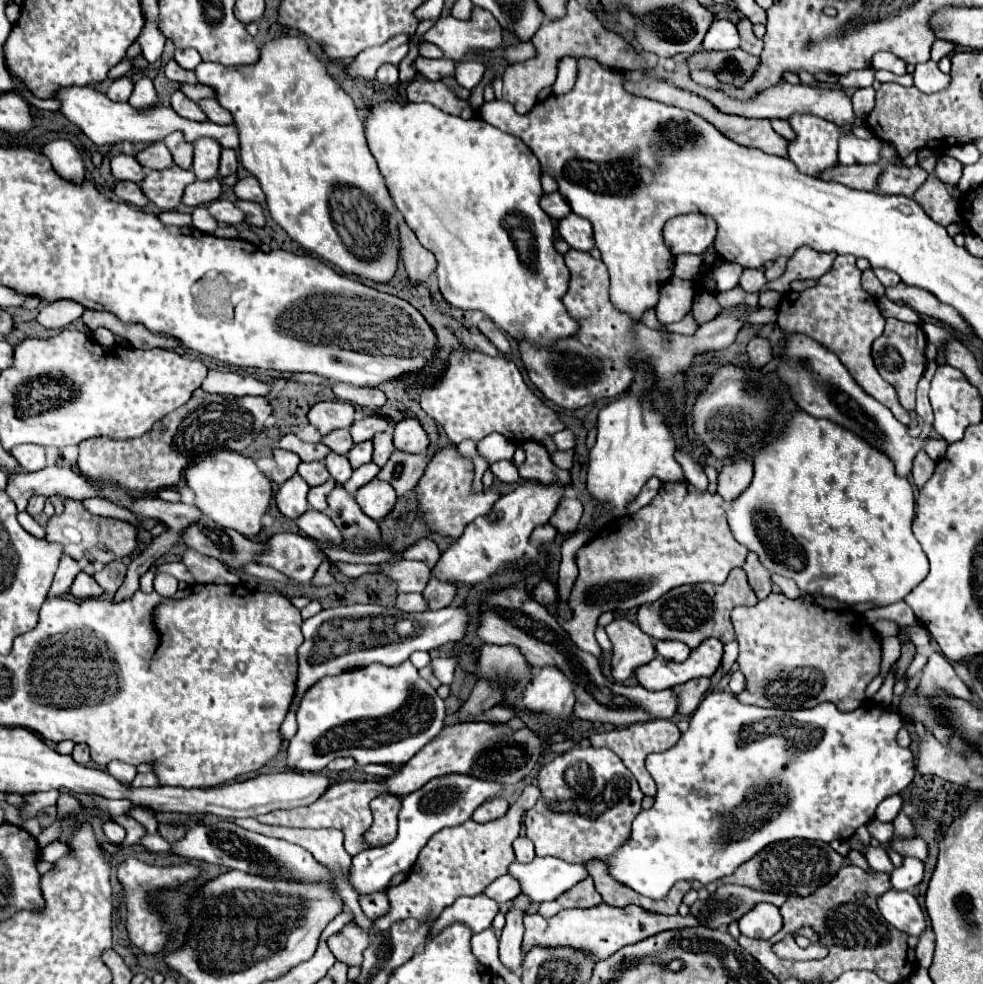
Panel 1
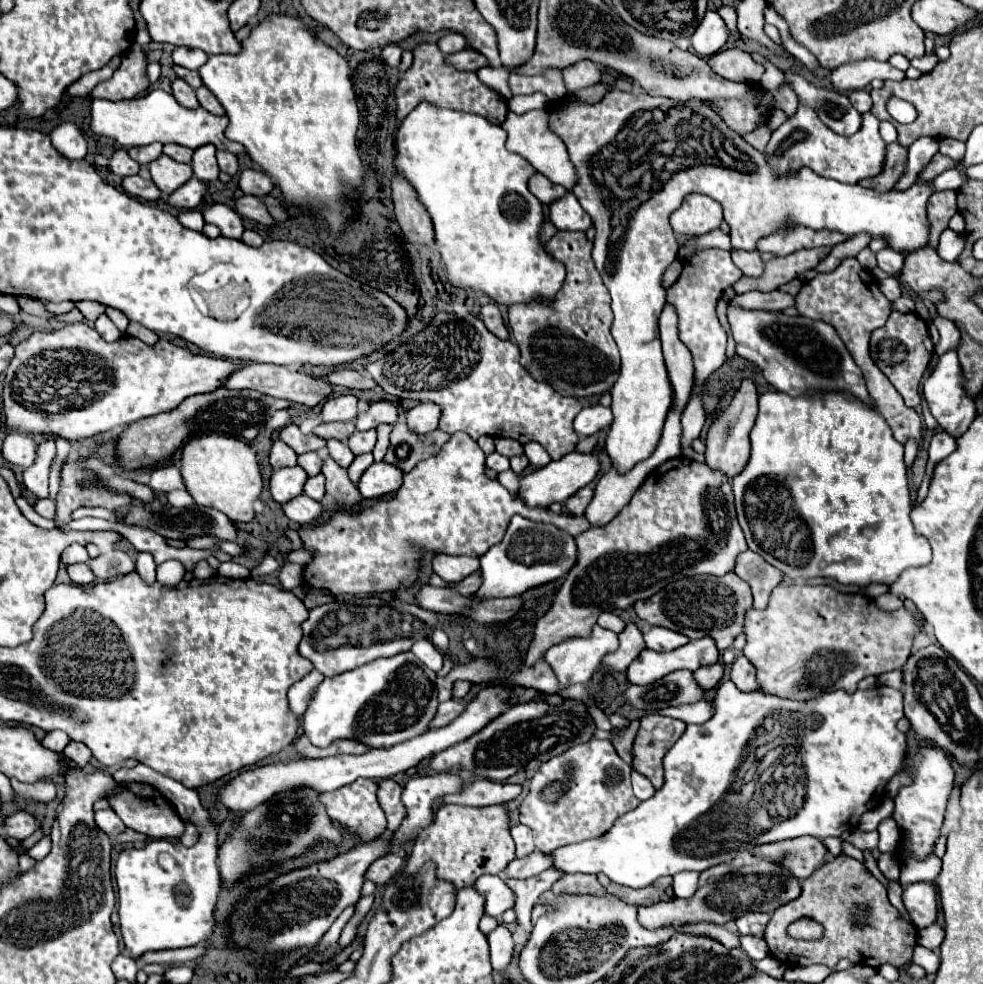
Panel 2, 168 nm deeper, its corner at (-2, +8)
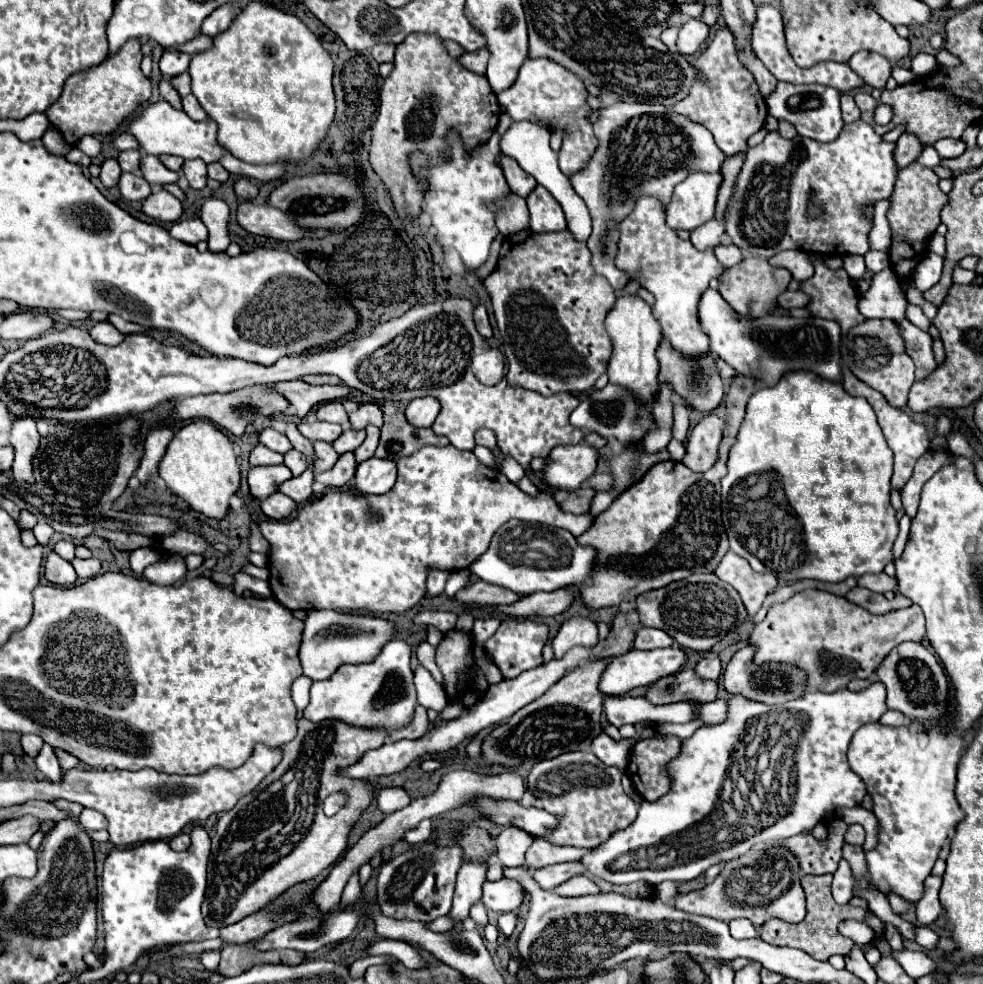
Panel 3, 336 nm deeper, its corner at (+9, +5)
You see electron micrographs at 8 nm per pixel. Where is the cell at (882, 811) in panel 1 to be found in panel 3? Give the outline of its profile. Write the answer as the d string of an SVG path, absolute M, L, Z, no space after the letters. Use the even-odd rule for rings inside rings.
M850 824L848 832L846 832L846 842L862 846L862 842L864 842L864 828L860 824Z

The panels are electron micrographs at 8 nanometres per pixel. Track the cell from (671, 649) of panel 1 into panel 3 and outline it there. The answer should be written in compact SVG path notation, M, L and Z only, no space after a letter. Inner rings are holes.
M640 628L634 638L634 648L638 650L656 650L656 648L668 648L674 640L664 632L656 628Z

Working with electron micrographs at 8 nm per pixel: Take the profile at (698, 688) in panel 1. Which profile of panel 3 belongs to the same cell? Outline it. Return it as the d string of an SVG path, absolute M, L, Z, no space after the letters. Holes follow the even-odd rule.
M702 658L694 670L704 680L718 680L718 676L722 674L722 664L720 658Z

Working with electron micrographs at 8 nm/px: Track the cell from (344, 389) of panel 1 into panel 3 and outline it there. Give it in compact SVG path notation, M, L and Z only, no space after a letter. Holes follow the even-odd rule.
M320 374L320 376L304 376L302 380L304 380L304 382L308 382L308 384L340 384L340 382L342 382L340 378L330 376L330 374Z

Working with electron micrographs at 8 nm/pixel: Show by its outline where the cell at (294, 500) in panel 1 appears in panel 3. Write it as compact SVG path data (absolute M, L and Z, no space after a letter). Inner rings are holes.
M280 464L280 466L256 466L248 472L250 494L254 498L264 500L266 496L272 496L274 492L278 492L278 486L290 478L292 478L292 472L284 464Z

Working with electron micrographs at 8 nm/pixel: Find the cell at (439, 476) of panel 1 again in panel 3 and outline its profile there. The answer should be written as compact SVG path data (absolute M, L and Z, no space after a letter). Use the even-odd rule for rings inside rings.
M452 444L448 446L424 446L420 448L420 452L404 458L398 462L398 480L394 484L394 488L382 496L364 496L364 494L350 494L350 492L340 492L340 490L330 490L326 492L322 498L318 498L316 502L308 502L302 504L296 512L296 516L292 520L266 520L260 522L260 530L264 534L264 538L270 542L272 550L268 556L268 568L270 568L270 586L274 592L274 598L284 604L290 610L314 610L314 608L332 608L338 612L370 612L370 614L382 614L382 612L404 612L408 608L412 608L426 592L426 572L430 568L440 568L440 570L464 570L468 568L478 556L482 556L488 550L488 544L494 536L494 532L508 520L522 520L522 522L540 522L540 524L548 524L548 526L556 526L556 528L564 528L568 530L572 536L580 536L584 534L590 524L592 524L592 516L582 514L566 514L560 510L560 506L554 502L554 498L548 492L540 492L536 498L524 494L516 484L512 484L506 476L502 476L498 470L486 468L484 464L480 464L474 456L474 452L464 452L454 448Z

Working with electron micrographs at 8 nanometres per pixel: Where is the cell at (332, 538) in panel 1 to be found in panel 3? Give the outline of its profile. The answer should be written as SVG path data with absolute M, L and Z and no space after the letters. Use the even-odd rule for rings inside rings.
M276 492L276 494L268 496L268 498L264 498L260 506L262 506L262 512L268 518L272 518L272 520L284 520L284 518L288 518L296 510L298 504L292 498L284 496L282 492Z

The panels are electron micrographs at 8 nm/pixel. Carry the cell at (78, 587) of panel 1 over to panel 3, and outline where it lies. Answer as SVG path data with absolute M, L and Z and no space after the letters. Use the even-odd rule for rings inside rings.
M50 552L44 564L44 576L58 586L74 586L76 582L76 572L72 568L70 562L66 562L64 558L60 558L56 552Z

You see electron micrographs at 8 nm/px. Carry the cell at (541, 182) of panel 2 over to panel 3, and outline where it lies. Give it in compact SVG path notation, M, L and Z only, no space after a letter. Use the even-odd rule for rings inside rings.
M500 156L500 164L502 164L502 168L504 168L504 176L506 176L506 180L508 180L508 186L512 188L514 194L526 198L528 192L532 192L532 190L538 186L536 180L534 180L532 176L528 176L512 158Z

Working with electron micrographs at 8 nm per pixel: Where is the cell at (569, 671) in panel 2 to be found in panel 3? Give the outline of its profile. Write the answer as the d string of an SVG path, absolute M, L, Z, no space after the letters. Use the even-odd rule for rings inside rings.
M570 618L568 622L562 624L558 634L552 638L552 650L554 658L562 658L570 648L574 646L584 646L584 648L594 648L598 644L598 628L596 622L588 618Z

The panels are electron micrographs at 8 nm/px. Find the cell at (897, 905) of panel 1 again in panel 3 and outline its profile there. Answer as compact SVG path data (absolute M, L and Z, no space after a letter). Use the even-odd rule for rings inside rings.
M928 876L924 880L924 894L914 904L916 906L918 924L922 924L922 926L932 924L942 914L942 906L940 906L940 900L938 900L940 884L942 884L942 878L940 876Z

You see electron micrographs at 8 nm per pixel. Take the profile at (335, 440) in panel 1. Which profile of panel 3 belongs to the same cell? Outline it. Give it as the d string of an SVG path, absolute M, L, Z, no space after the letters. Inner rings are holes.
M312 422L312 424L298 424L298 430L304 438L316 442L316 440L324 440L324 442L334 442L340 434L342 434L342 426L340 424L330 424L330 422Z

